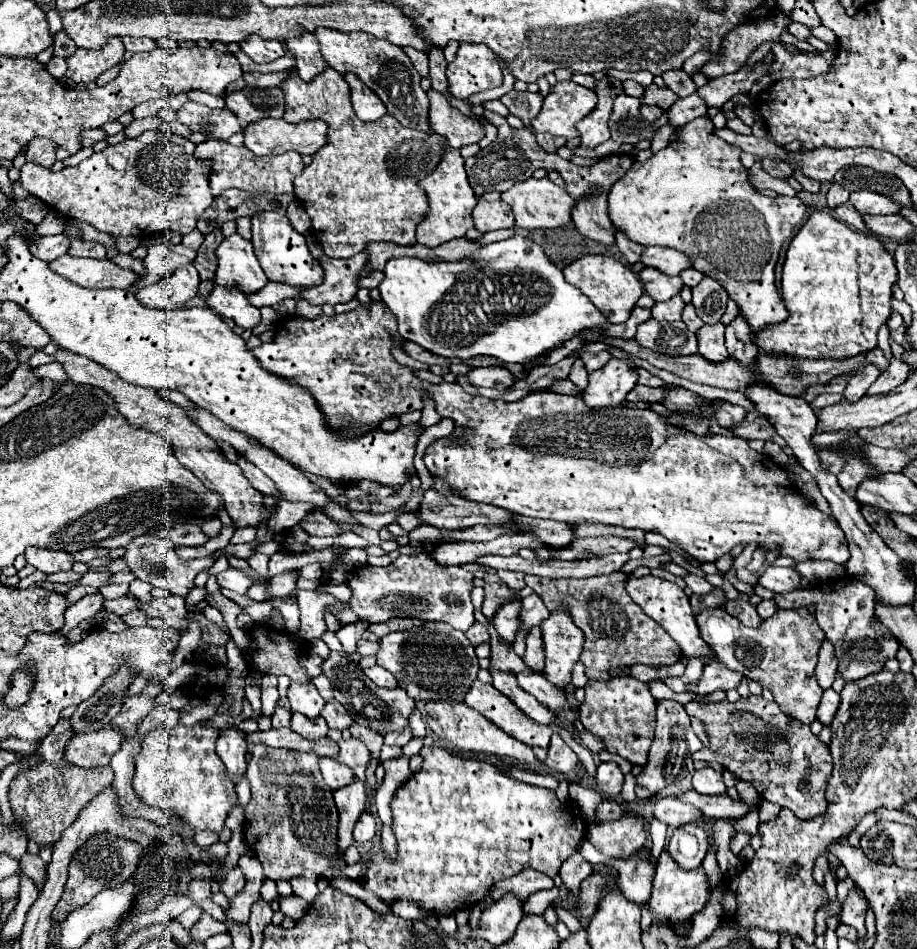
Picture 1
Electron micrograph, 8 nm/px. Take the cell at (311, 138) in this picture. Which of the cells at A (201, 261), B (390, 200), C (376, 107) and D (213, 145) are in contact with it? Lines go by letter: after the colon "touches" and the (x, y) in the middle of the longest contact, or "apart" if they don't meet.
A: apart
B: touches (309, 119)
C: apart
D: touches (270, 154)

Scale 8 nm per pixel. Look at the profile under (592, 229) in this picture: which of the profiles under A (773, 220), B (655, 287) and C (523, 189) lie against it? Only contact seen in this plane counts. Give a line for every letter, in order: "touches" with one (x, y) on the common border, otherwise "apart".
A: touches (608, 215)
B: apart
C: touches (571, 211)

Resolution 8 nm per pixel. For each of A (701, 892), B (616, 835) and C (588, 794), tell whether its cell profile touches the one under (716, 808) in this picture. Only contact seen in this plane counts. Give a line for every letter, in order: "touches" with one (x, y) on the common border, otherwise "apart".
A: apart
B: apart
C: apart

